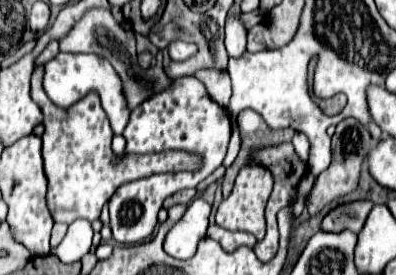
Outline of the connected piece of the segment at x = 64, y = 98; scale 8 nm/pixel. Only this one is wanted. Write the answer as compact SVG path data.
M59 52L53 60L45 64L45 78L43 86L47 96L61 108L69 108L81 98L85 98L89 92L97 92L101 98L101 106L111 122L111 128L115 134L121 134L129 122L131 110L127 110L127 100L123 98L123 82L111 62L97 54L65 54Z

